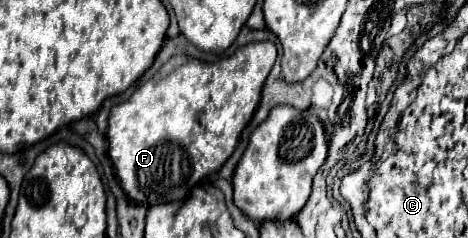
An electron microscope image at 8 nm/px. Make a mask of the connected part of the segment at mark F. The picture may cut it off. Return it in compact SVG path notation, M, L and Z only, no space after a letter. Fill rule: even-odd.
M252 42L214 64L200 62L186 54L172 56L126 102L112 106L106 132L108 156L128 198L140 202L142 206L184 200L202 178L220 170L232 156L242 128L252 118L260 102L262 84L274 66L276 54L278 52L272 42Z

